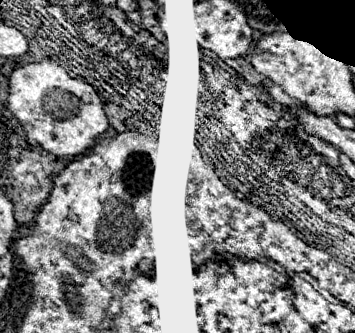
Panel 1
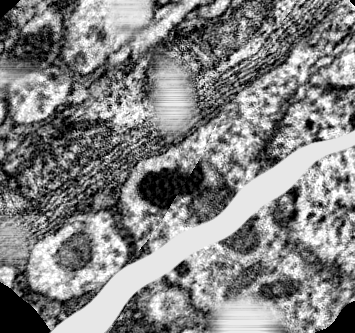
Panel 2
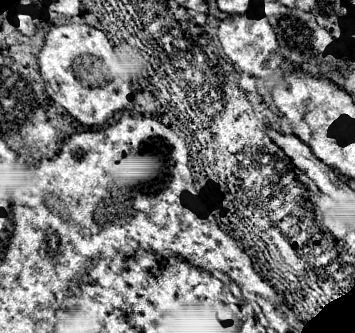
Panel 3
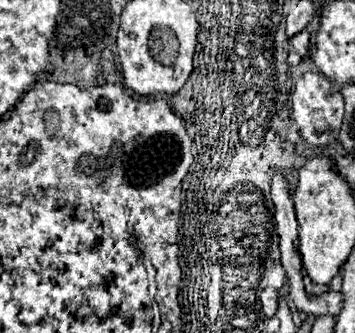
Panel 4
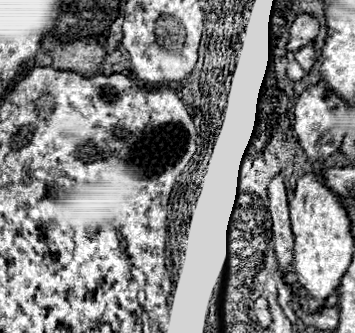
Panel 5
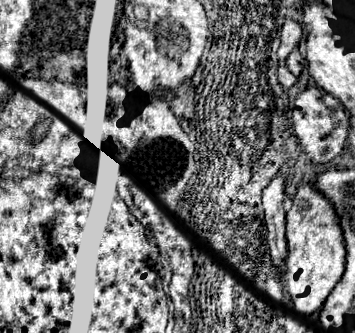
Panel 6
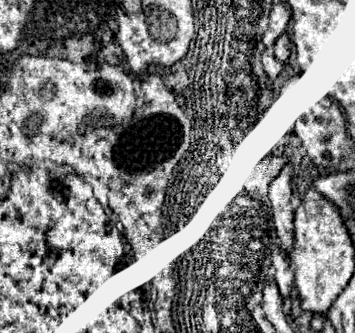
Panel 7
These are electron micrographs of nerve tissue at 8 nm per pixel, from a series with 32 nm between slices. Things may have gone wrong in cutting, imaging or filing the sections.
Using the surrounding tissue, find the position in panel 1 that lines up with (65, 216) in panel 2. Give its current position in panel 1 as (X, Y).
(90, 83)

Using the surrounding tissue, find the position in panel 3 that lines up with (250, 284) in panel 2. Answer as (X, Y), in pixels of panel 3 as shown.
(59, 222)

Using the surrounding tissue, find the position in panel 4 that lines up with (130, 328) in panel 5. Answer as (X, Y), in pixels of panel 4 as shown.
(141, 319)

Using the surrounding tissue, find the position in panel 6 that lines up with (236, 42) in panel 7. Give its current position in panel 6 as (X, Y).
(248, 58)

